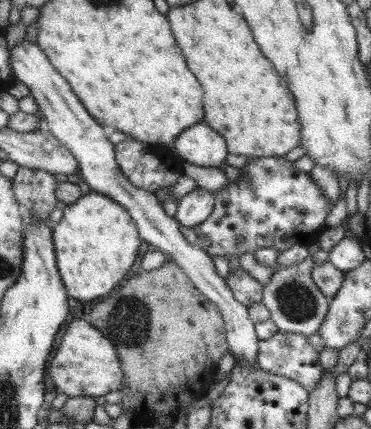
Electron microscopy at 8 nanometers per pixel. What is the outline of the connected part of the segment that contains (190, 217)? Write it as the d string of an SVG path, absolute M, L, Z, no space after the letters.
M197 186L176 201L177 222L185 228L201 225L213 213L214 199L212 193Z

